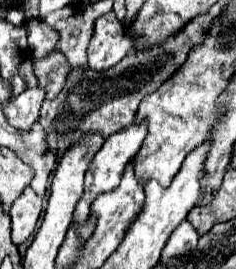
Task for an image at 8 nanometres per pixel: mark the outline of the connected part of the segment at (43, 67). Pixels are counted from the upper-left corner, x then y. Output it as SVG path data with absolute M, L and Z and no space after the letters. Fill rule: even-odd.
M61 51L53 53L53 57L47 57L45 61L33 61L35 75L39 79L39 87L45 89L45 99L55 99L57 93L61 93L67 75L71 73L71 65L65 61L65 55Z

